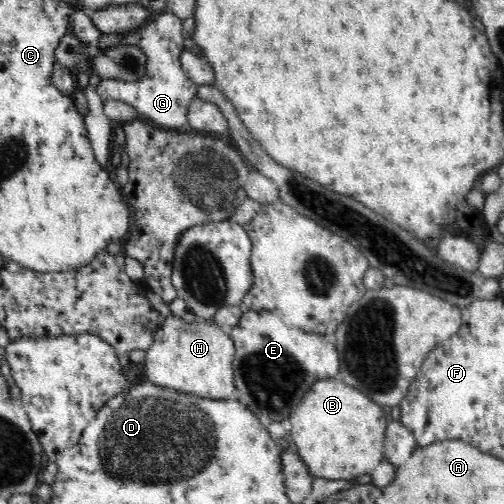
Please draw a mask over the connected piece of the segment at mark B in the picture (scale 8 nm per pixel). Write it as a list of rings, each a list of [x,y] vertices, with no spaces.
[[[320,380],[312,384],[308,396],[304,396],[300,406],[290,412],[288,419],[292,424],[290,436],[296,445],[295,452],[313,477],[366,480],[368,474],[382,462],[386,416],[364,392],[344,382]]]

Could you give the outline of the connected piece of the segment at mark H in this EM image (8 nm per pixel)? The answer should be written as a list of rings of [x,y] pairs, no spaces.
[[[168,315],[160,322],[152,346],[147,348],[144,372],[146,380],[156,386],[172,388],[210,400],[236,397],[233,378],[235,344],[212,319],[186,323],[184,319]]]

